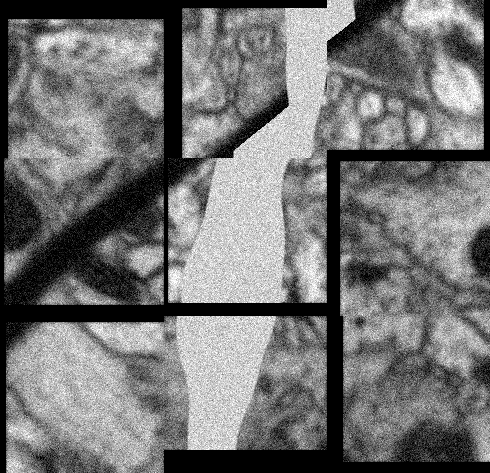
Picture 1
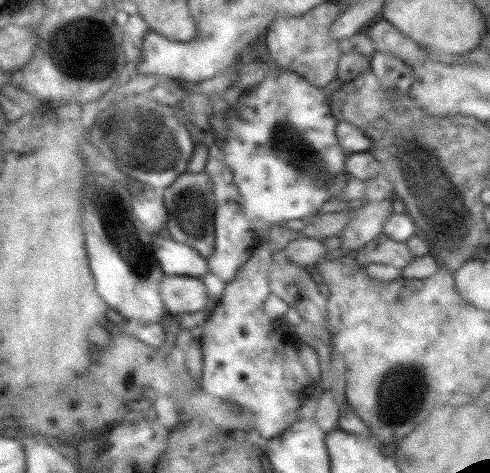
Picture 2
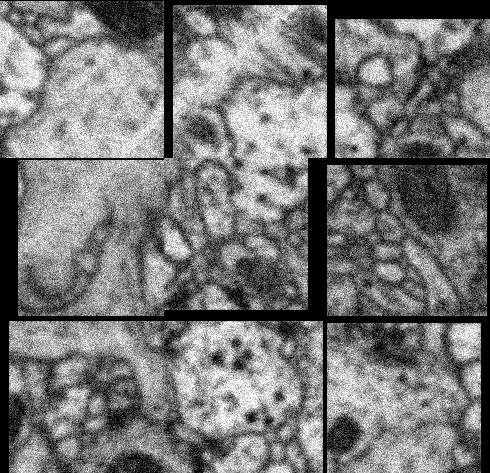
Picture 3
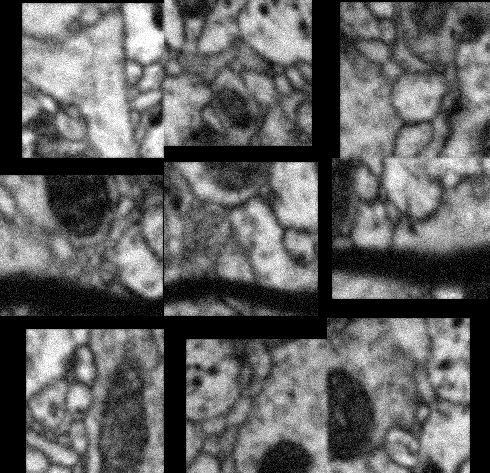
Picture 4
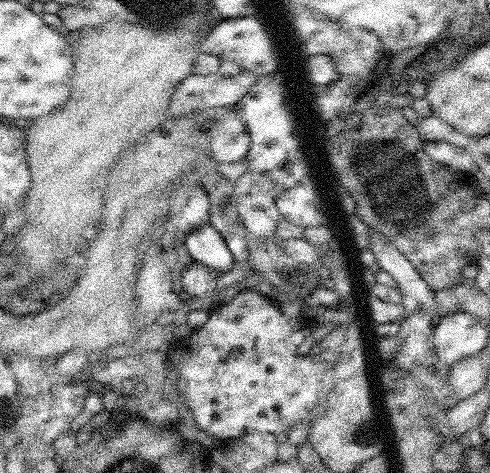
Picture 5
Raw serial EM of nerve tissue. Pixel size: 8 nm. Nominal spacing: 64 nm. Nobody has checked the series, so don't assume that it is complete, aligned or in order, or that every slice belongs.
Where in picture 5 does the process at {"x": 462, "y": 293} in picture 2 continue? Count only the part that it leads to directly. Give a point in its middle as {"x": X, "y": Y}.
{"x": 457, "y": 335}

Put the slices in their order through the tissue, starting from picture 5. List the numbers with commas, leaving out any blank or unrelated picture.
5, 3, 4, 1, 2

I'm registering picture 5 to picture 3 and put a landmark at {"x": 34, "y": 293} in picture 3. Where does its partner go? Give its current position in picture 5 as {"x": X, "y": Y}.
{"x": 19, "y": 297}

